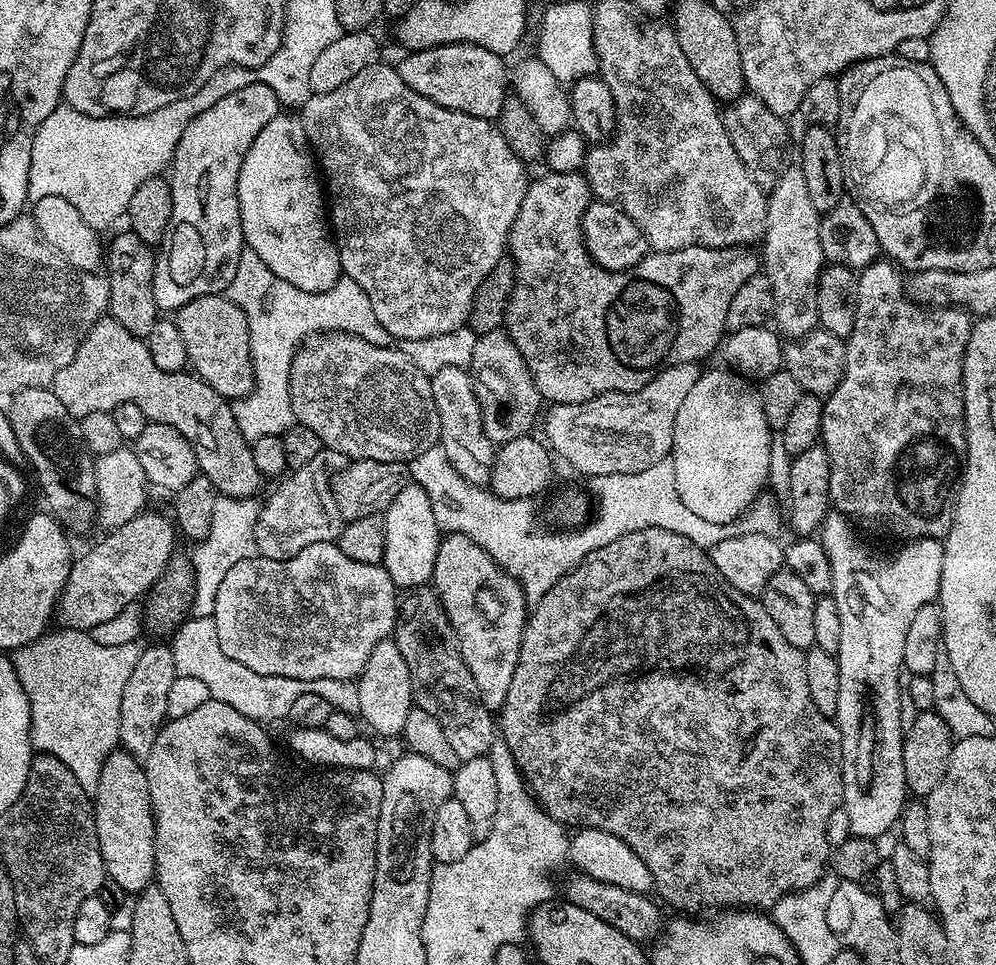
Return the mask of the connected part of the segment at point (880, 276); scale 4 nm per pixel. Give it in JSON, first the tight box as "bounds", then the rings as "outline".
{"bounds":[820,258,974,542],"outline":[[[887,258],[875,260],[870,266],[859,269],[856,278],[854,330],[850,330],[844,345],[846,362],[842,382],[824,400],[820,440],[829,456],[830,494],[828,498],[835,511],[847,516],[853,525],[861,529],[864,527],[868,532],[897,536],[900,542],[935,540],[947,536],[950,530],[956,505],[956,489],[960,486],[962,469],[966,463],[968,447],[964,433],[964,355],[974,320],[963,308],[917,304],[906,291],[905,277],[903,275],[900,277],[900,275],[902,275],[901,269]]]}

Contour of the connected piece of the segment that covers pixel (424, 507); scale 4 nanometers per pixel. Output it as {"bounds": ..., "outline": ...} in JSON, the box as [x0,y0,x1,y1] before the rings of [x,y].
{"bounds":[382,482,442,590],"outline":[[[411,482],[402,486],[394,502],[390,502],[390,506],[384,509],[382,519],[386,534],[386,550],[382,563],[386,574],[390,574],[400,590],[425,587],[434,574],[434,562],[438,558],[438,546],[442,539],[426,490]]]}

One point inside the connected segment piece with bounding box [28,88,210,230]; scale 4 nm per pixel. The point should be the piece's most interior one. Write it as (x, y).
(96, 162)

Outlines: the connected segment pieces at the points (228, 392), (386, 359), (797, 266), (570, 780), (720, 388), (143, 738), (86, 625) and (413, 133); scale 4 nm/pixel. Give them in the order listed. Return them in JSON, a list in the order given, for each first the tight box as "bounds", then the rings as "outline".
[{"bounds":[174,295,256,402],"outline":[[[227,295],[203,296],[177,308],[174,319],[186,342],[191,371],[229,402],[249,396],[256,386],[246,314]]]},{"bounds":[290,332,440,462],"outline":[[[325,332],[301,344],[290,370],[293,417],[314,434],[324,448],[354,460],[411,462],[440,439],[438,410],[431,393],[429,373],[423,372],[396,346],[378,346],[349,332]]]},{"bounds":[762,162,826,338],"outline":[[[799,162],[785,163],[781,167],[776,185],[767,193],[768,209],[766,210],[766,226],[762,237],[762,272],[770,278],[774,290],[774,328],[781,337],[803,338],[813,331],[818,324],[818,302],[816,301],[816,283],[820,273],[826,267],[822,254],[822,238],[820,237],[821,212],[814,210],[814,202],[810,202],[810,193],[806,191],[806,177],[802,174]]]},{"bounds":[498,528,844,914],"outline":[[[647,528],[647,529],[646,529],[646,530],[634,530],[634,531],[633,531],[633,532],[631,532],[631,533],[630,533],[630,534],[622,534],[622,538],[614,538],[614,542],[609,542],[609,543],[608,543],[608,545],[607,545],[607,546],[602,546],[602,547],[601,547],[601,548],[599,548],[599,549],[598,549],[598,550],[594,550],[594,551],[593,551],[593,552],[591,552],[591,553],[590,553],[590,554],[586,554],[586,558],[585,558],[585,559],[584,559],[584,561],[583,561],[583,562],[581,562],[581,563],[580,563],[580,564],[579,564],[579,565],[578,565],[578,566],[574,566],[574,570],[570,570],[570,571],[569,571],[569,572],[568,572],[568,573],[567,573],[567,574],[565,574],[565,575],[564,575],[564,576],[563,576],[563,578],[562,578],[562,579],[560,579],[560,581],[559,581],[559,582],[557,582],[557,584],[556,584],[556,585],[554,585],[554,587],[553,587],[553,588],[552,588],[552,589],[550,589],[550,591],[549,591],[549,592],[547,592],[547,593],[546,593],[546,595],[544,595],[544,597],[543,597],[543,598],[542,598],[542,599],[541,599],[541,600],[539,600],[539,601],[538,601],[538,603],[537,603],[537,604],[535,604],[535,606],[534,606],[534,607],[533,607],[533,608],[532,608],[532,609],[531,609],[531,611],[529,611],[529,612],[528,612],[528,613],[527,613],[527,616],[526,616],[526,623],[525,623],[525,626],[524,626],[524,633],[523,633],[523,634],[522,634],[522,642],[521,642],[521,643],[520,643],[520,649],[519,649],[519,650],[518,650],[518,666],[514,666],[514,678],[510,678],[510,691],[508,691],[508,693],[507,693],[507,694],[506,694],[506,702],[505,702],[505,703],[504,703],[504,705],[503,705],[503,706],[502,706],[502,707],[500,707],[500,709],[498,709],[498,730],[499,730],[499,733],[500,733],[500,734],[501,734],[501,735],[502,735],[502,738],[503,738],[503,739],[504,739],[504,741],[505,741],[505,742],[506,742],[506,746],[510,746],[510,754],[514,754],[514,755],[515,755],[515,756],[516,756],[516,765],[517,765],[517,766],[518,766],[518,770],[519,770],[519,771],[520,771],[520,773],[521,773],[521,774],[523,774],[523,776],[524,776],[524,781],[526,781],[526,782],[527,782],[527,784],[528,784],[528,791],[529,791],[529,792],[531,792],[531,793],[532,793],[532,797],[534,797],[534,798],[535,798],[535,799],[536,799],[536,802],[537,802],[537,804],[539,804],[539,805],[540,805],[540,807],[541,807],[541,808],[543,808],[543,810],[544,810],[544,812],[545,812],[545,813],[546,813],[546,814],[548,814],[548,815],[549,815],[549,816],[550,816],[550,818],[554,818],[554,819],[555,819],[555,820],[556,820],[556,821],[557,821],[557,822],[558,822],[558,823],[560,823],[560,824],[563,824],[563,825],[565,825],[565,826],[573,826],[573,825],[572,825],[572,824],[576,824],[576,825],[575,825],[575,827],[576,827],[576,828],[577,828],[577,829],[582,829],[582,828],[593,828],[593,829],[594,829],[594,830],[602,830],[602,831],[603,831],[603,832],[605,832],[605,833],[606,833],[606,834],[614,834],[614,838],[622,838],[622,842],[626,842],[626,846],[630,846],[630,850],[634,850],[634,854],[638,854],[638,858],[642,858],[642,862],[646,862],[646,866],[647,866],[647,867],[648,867],[648,869],[649,869],[649,870],[650,870],[650,874],[651,874],[651,875],[652,875],[652,883],[653,883],[653,885],[654,885],[654,892],[655,892],[655,895],[656,895],[656,896],[657,896],[657,897],[659,897],[659,899],[660,899],[660,900],[661,900],[661,901],[663,901],[663,903],[664,903],[664,904],[665,904],[665,905],[667,905],[667,904],[666,904],[666,903],[668,903],[668,904],[669,904],[669,906],[670,906],[670,907],[672,907],[672,908],[677,908],[677,910],[678,910],[678,911],[680,911],[680,912],[677,912],[677,913],[680,913],[680,914],[700,914],[700,913],[703,913],[703,912],[700,912],[700,911],[702,911],[702,910],[703,910],[703,908],[716,908],[716,909],[712,909],[712,910],[724,910],[724,909],[727,909],[727,908],[728,908],[728,907],[729,907],[729,906],[755,906],[755,907],[756,907],[756,908],[757,908],[757,909],[760,909],[760,910],[768,910],[768,909],[771,909],[771,908],[772,908],[772,907],[773,907],[773,905],[774,905],[774,904],[776,904],[776,903],[777,903],[777,902],[778,902],[778,900],[779,900],[779,899],[780,899],[780,898],[782,898],[782,897],[783,897],[783,896],[784,896],[784,895],[786,895],[786,894],[788,894],[788,893],[792,893],[792,892],[800,892],[800,891],[802,891],[802,890],[803,890],[803,889],[804,889],[804,888],[808,888],[808,887],[812,887],[812,886],[814,886],[814,885],[815,885],[815,884],[816,884],[816,883],[817,883],[817,882],[819,882],[819,880],[823,880],[823,878],[824,878],[824,877],[825,877],[825,875],[826,875],[826,869],[827,869],[827,868],[828,868],[828,867],[829,867],[829,864],[830,864],[830,845],[829,845],[829,842],[828,842],[828,840],[827,840],[827,836],[826,836],[826,822],[828,822],[828,819],[829,819],[829,817],[830,817],[830,814],[831,814],[831,813],[833,813],[833,811],[834,811],[834,810],[835,810],[835,808],[839,808],[839,807],[841,807],[841,805],[843,805],[843,803],[844,803],[844,759],[843,759],[843,758],[842,758],[842,734],[841,734],[841,733],[840,733],[840,727],[838,727],[838,725],[837,725],[837,724],[836,724],[836,721],[835,721],[835,719],[833,719],[833,717],[830,717],[830,716],[827,716],[827,715],[826,715],[826,714],[822,714],[822,710],[818,710],[818,706],[814,706],[814,698],[810,698],[810,686],[806,686],[806,662],[805,662],[805,661],[804,661],[804,652],[803,652],[803,651],[801,651],[801,649],[798,649],[798,648],[795,648],[795,647],[794,647],[794,646],[790,646],[790,642],[786,642],[786,637],[784,637],[784,636],[783,636],[783,634],[782,634],[782,630],[778,630],[778,626],[777,626],[777,624],[775,624],[775,622],[774,622],[774,618],[770,618],[770,614],[769,614],[769,613],[768,613],[768,611],[766,611],[766,610],[765,610],[765,609],[764,609],[764,605],[763,605],[763,603],[761,603],[761,601],[760,601],[760,600],[759,600],[759,599],[757,599],[757,597],[756,597],[756,596],[755,596],[755,595],[752,595],[752,594],[749,594],[749,593],[747,593],[747,592],[743,592],[743,591],[742,591],[742,590],[738,590],[738,589],[737,589],[737,588],[735,588],[735,587],[734,587],[734,586],[730,586],[730,582],[726,582],[726,578],[722,578],[722,574],[718,574],[718,570],[717,570],[717,569],[716,569],[716,567],[715,567],[715,566],[714,566],[714,562],[713,562],[713,561],[712,561],[712,557],[711,557],[711,555],[709,555],[709,553],[708,553],[708,552],[707,552],[707,551],[705,551],[705,549],[703,549],[703,548],[700,548],[700,547],[699,547],[699,546],[697,546],[697,544],[695,544],[695,543],[694,543],[694,542],[693,542],[693,541],[692,541],[692,540],[691,540],[691,539],[690,539],[690,538],[686,538],[686,537],[685,537],[685,536],[683,536],[683,535],[682,535],[682,534],[674,534],[674,530],[658,530],[658,529],[657,529],[657,528]]]},{"bounds":[670,368,774,524],"outline":[[[720,368],[714,369],[713,372],[701,371],[698,382],[694,382],[690,394],[686,394],[685,400],[682,401],[678,418],[674,418],[670,459],[674,466],[678,498],[686,502],[687,508],[693,514],[706,518],[706,522],[725,524],[743,516],[757,496],[765,491],[767,484],[764,483],[767,482],[768,471],[772,468],[774,436],[766,422],[766,414],[762,414],[759,391],[745,377]]]},{"bounds":[119,642,177,762],"outline":[[[152,642],[140,653],[130,678],[126,681],[126,690],[122,690],[122,714],[120,715],[119,747],[143,762],[154,747],[154,738],[158,738],[160,727],[168,720],[166,697],[177,676],[172,657],[172,649],[167,643]]]},{"bounds":[55,510,177,632],"outline":[[[145,510],[130,518],[126,526],[111,529],[93,548],[77,555],[56,602],[55,619],[60,628],[87,632],[114,618],[126,606],[137,603],[147,594],[174,558],[177,529],[160,512]]]},{"bounds":[298,62,530,341],"outline":[[[383,62],[366,66],[362,74],[354,74],[354,78],[346,82],[346,86],[330,90],[330,94],[314,94],[299,109],[298,115],[304,124],[308,143],[312,146],[323,183],[326,185],[326,200],[330,205],[330,228],[334,233],[336,249],[340,252],[343,275],[358,282],[358,286],[366,290],[366,298],[370,298],[370,306],[374,306],[374,314],[388,331],[389,337],[397,341],[421,340],[434,338],[438,334],[450,334],[465,327],[469,323],[472,304],[479,287],[505,259],[508,232],[514,226],[514,218],[518,218],[518,206],[522,206],[522,198],[530,183],[530,176],[524,173],[525,161],[519,160],[514,150],[510,150],[499,127],[493,121],[455,112],[430,102],[430,98],[422,98],[422,94],[410,90],[410,86],[402,82],[399,71],[393,65],[391,68]]]}]

